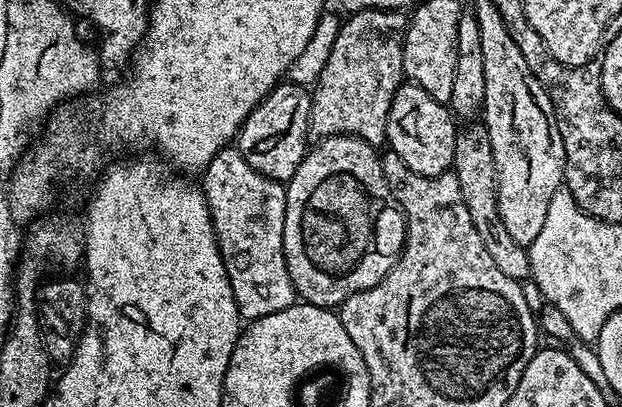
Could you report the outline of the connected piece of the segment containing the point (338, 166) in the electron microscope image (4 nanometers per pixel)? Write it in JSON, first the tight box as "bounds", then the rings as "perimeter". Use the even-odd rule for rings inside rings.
{"bounds":[284,136,404,309],"perimeter":[[[325,136],[309,147],[294,178],[287,180],[284,257],[290,282],[303,303],[335,309],[350,294],[378,286],[404,251],[404,213],[391,197],[380,157],[373,145],[357,136]]]}

